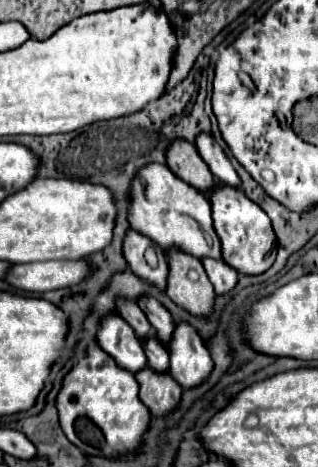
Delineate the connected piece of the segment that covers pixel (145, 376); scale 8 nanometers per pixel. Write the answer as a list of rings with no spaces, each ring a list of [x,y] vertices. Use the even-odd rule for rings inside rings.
[[[145,367],[135,377],[141,385],[139,397],[149,407],[151,415],[167,417],[179,409],[183,389],[175,383],[175,379],[169,377],[169,373],[167,373],[167,377],[155,377],[155,373],[151,373]],[[157,411],[161,411],[161,413],[157,413]]]

